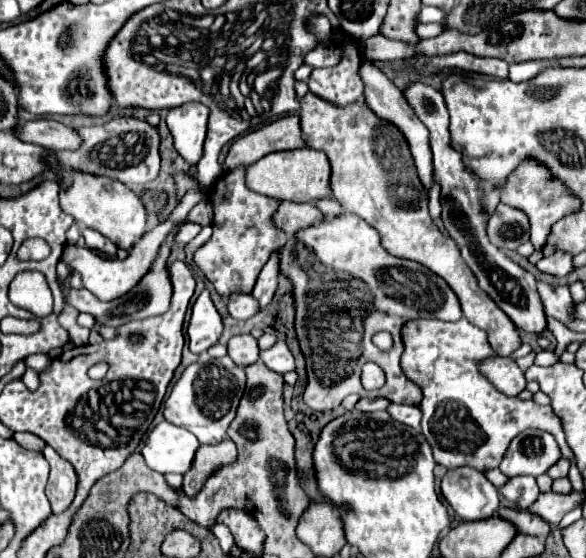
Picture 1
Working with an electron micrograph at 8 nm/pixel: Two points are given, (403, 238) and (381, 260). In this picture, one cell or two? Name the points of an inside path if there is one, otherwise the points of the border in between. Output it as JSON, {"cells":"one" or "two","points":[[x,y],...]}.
{"cells":"two","points":[[365,221],[380,233],[382,246],[389,253],[400,258],[419,262],[422,266],[427,266],[429,269]]}

